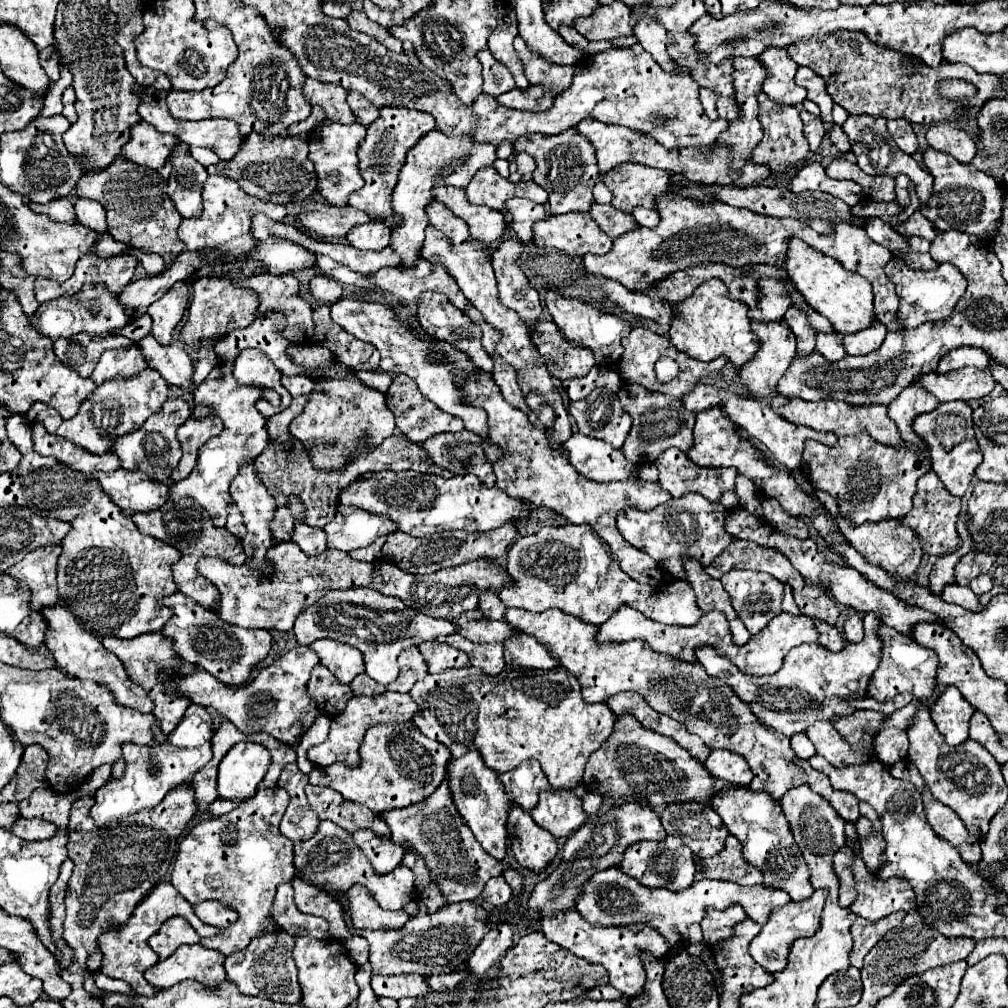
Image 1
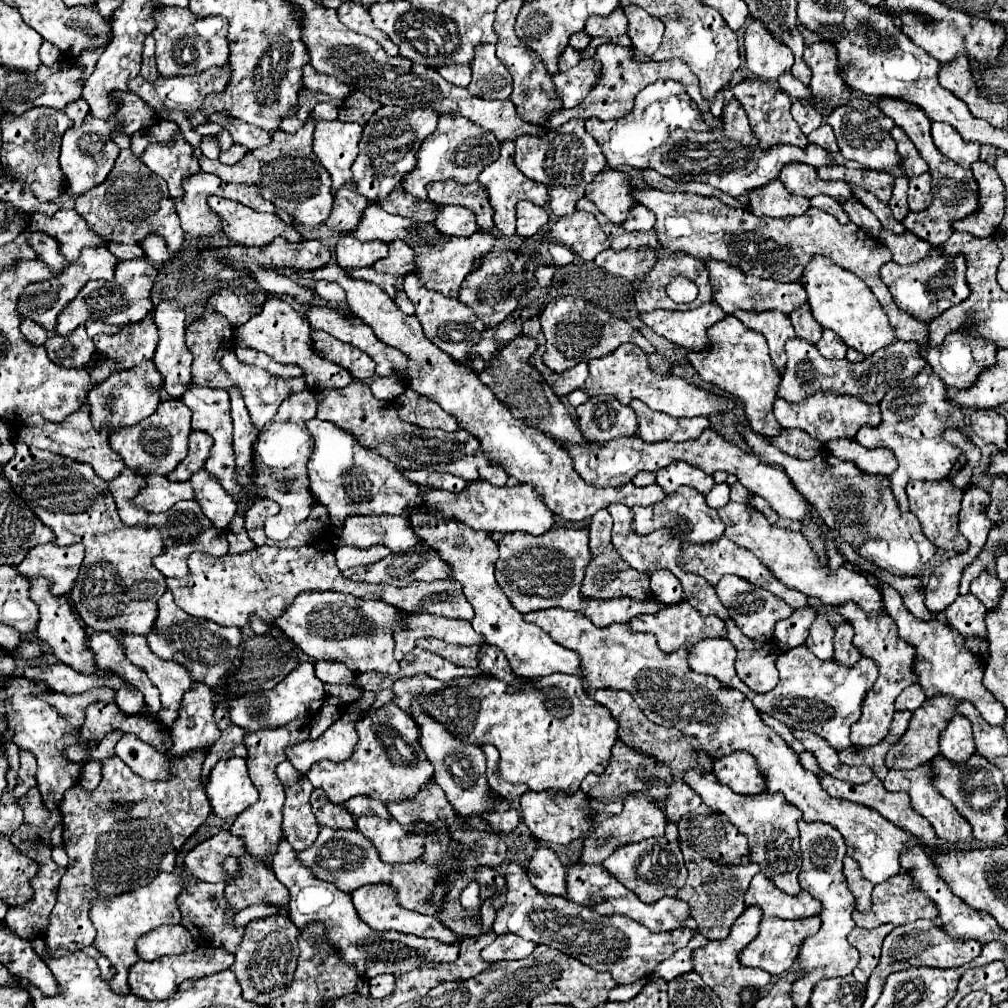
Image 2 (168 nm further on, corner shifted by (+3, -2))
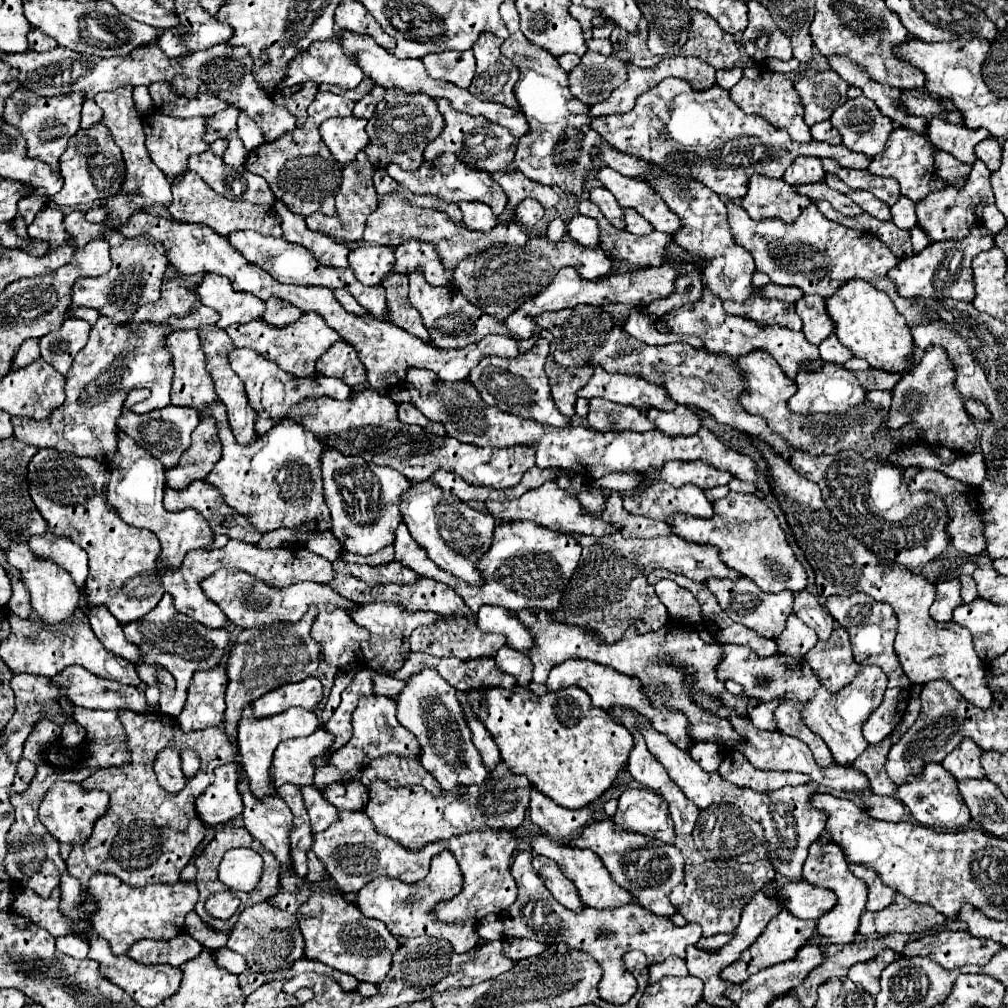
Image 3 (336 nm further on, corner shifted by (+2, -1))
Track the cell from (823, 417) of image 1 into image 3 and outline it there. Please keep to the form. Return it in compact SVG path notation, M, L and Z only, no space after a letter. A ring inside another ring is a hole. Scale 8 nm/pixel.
M825 363L819 371L801 369L797 373L795 383L797 383L797 393L789 399L787 407L797 415L815 415L815 413L841 415L841 413L849 413L853 407L863 405L867 401L867 395L865 391L861 391L857 377L853 377L851 371L835 363Z

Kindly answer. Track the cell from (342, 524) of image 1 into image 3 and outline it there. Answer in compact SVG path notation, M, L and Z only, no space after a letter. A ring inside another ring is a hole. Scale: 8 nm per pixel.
M401 523L395 531L395 559L409 565L415 573L423 577L437 579L441 583L451 585L467 603L467 607L477 613L481 605L499 605L509 611L521 611L521 609L547 609L555 611L561 603L561 595L579 563L581 557L581 545L577 539L569 533L551 531L545 527L539 527L537 523L503 523L495 527L495 537L489 547L489 551L483 555L483 559L477 563L481 575L485 577L483 587L469 587L465 581L455 579L447 571L441 571L427 555L413 543L413 537L409 535L409 529L405 523Z

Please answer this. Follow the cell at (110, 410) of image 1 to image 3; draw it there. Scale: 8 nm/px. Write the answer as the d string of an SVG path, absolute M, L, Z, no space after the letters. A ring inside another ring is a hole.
M133 389L133 391L129 391L129 395L127 395L127 399L125 399L123 405L127 409L131 409L135 403L139 403L139 401L143 401L147 397L149 397L149 389Z

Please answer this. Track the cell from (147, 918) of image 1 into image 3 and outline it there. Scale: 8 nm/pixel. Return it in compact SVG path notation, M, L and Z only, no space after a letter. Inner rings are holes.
M95 873L91 877L87 891L95 903L91 923L99 937L109 941L113 955L127 955L133 943L139 939L153 939L153 935L159 935L163 941L173 939L185 929L185 915L193 911L199 897L197 885L193 881L177 881L173 885L153 883L133 889L121 883L117 877L103 873Z

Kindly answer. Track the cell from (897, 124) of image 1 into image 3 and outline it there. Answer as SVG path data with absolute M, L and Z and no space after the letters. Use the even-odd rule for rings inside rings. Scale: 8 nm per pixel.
M897 127L889 135L885 151L871 159L871 165L867 167L867 171L873 173L873 175L897 179L897 183L901 185L901 193L917 203L929 193L929 179L935 173L933 147L923 135L919 135L915 131L909 131L909 129L903 129L903 127Z

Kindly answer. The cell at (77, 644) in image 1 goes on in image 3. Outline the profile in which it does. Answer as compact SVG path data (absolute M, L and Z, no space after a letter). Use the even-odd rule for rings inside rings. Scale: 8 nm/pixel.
M11 543L9 551L7 551L7 559L9 559L11 567L21 571L23 583L31 595L31 607L37 611L37 615L43 623L55 625L55 623L71 619L73 611L79 605L79 589L73 585L73 579L69 579L67 571L61 571L53 561L37 559L29 551L27 543Z

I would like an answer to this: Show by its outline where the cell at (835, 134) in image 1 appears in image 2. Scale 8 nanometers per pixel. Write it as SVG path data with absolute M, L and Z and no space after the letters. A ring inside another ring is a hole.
M822 124L820 128L816 128L816 130L808 136L808 140L810 140L812 144L820 144L820 146L826 148L828 152L838 152L838 144L836 144L836 138L834 138L834 132L832 132L832 128L830 128L828 124Z

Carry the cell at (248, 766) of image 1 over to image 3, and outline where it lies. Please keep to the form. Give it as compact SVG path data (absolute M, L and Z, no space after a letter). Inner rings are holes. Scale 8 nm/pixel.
M237 761L233 763L227 763L227 765L221 765L217 767L215 771L215 781L203 791L201 799L197 799L197 813L199 817L209 823L209 825L219 825L219 823L225 823L225 821L231 821L235 817L239 817L243 813L243 801L241 801L241 793L237 791L237 783L241 779L241 765Z

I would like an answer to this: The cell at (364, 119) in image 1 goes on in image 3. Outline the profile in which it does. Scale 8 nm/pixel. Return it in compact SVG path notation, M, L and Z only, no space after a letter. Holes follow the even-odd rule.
M373 87L373 91L369 91L367 95L363 95L363 99L359 99L353 107L353 117L361 117L361 119L369 119L377 107L377 103L383 99L385 89L381 87Z

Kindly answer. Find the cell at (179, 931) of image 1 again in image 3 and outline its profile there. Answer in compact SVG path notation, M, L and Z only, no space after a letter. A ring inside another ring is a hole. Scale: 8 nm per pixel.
M187 931L181 935L169 939L169 941L155 941L155 939L145 939L137 941L129 949L129 957L135 959L137 963L151 965L151 963L169 963L169 965L183 965L185 961L197 957L203 951L201 943L195 941Z

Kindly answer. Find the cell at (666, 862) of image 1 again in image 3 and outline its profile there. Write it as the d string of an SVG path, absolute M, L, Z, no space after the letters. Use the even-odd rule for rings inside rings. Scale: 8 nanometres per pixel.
M603 819L587 825L581 831L581 835L571 839L571 845L595 851L601 857L607 871L611 873L613 881L623 889L627 889L637 899L637 903L649 909L651 913L663 917L671 917L675 913L673 905L669 903L669 893L677 883L681 883L685 875L683 855L675 845L661 843L659 839L645 837L639 833L623 831L615 827L611 819Z

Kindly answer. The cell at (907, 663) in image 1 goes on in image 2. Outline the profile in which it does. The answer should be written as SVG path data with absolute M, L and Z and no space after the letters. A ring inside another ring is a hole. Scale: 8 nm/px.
M848 602L848 604L840 606L840 614L842 614L842 618L848 624L852 624L852 628L854 628L854 644L860 650L860 654L866 656L866 658L872 658L876 662L876 666L878 666L878 672L880 672L874 688L864 698L862 716L852 726L852 734L850 734L852 742L856 746L874 746L874 744L882 742L884 736L888 734L888 728L890 728L888 724L892 722L894 700L898 698L898 694L904 688L908 688L910 684L916 684L916 676L912 676L914 648L898 638L896 624L894 624L894 620L890 618L890 614L886 610L864 612L858 604Z

